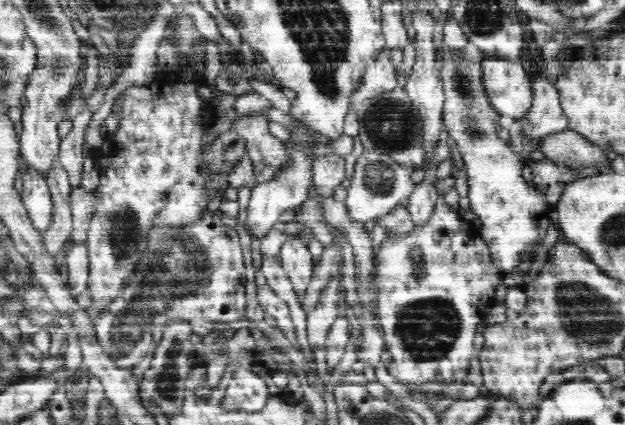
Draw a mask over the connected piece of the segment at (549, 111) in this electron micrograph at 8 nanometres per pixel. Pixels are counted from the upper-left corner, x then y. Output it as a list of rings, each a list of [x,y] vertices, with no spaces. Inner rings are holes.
[[[546,64],[541,66],[543,75],[540,74],[533,85],[533,105],[530,108],[530,112],[522,119],[511,120],[508,123],[508,138],[509,146],[512,151],[518,156],[522,157],[527,163],[531,160],[530,154],[534,150],[540,150],[543,139],[546,138],[546,134],[554,134],[554,132],[562,132],[568,129],[568,117],[564,115],[562,107],[560,107],[560,95],[558,95],[558,89],[556,84],[551,84],[551,81],[547,80],[544,69]]]

